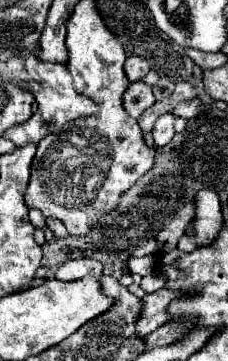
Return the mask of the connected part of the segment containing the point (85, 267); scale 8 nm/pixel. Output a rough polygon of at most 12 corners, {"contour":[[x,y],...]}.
{"contour":[[93,258],[67,260],[55,278],[71,282],[103,276],[103,264]]}

